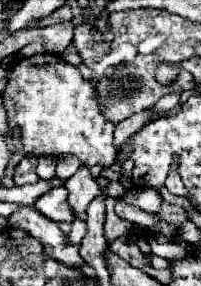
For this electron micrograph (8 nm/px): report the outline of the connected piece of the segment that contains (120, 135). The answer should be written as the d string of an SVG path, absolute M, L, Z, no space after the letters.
M146 110L146 112L134 114L134 116L126 118L126 120L122 120L120 124L116 124L116 130L114 130L114 148L116 148L116 152L120 152L120 148L128 142L128 138L134 136L152 118L154 118L154 114L150 110Z

